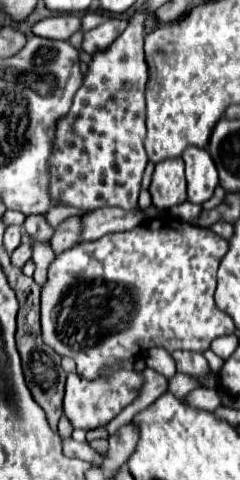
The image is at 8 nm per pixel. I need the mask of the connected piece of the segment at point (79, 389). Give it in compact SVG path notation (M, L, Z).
M69 373L65 381L65 397L63 397L63 415L69 419L73 427L79 429L97 429L105 427L113 417L117 417L139 393L143 387L143 373L117 373L117 377L109 377L109 381L89 381L79 377L77 373Z

